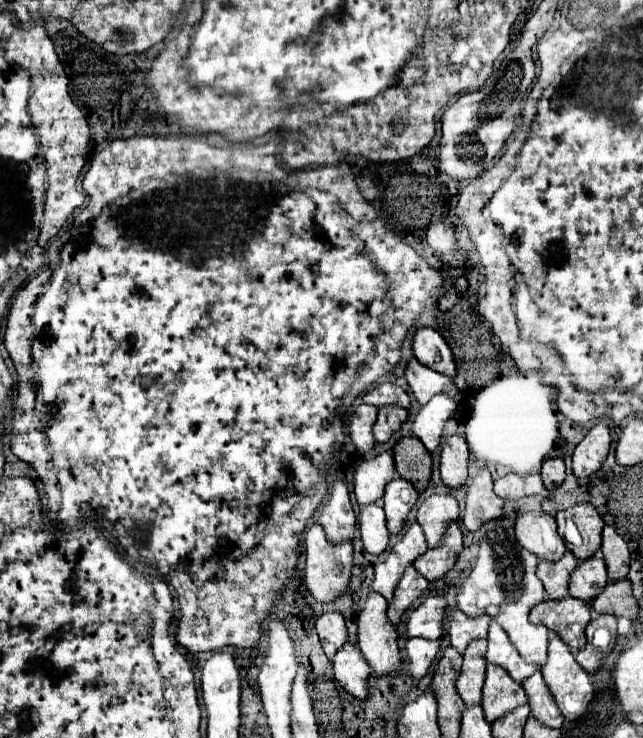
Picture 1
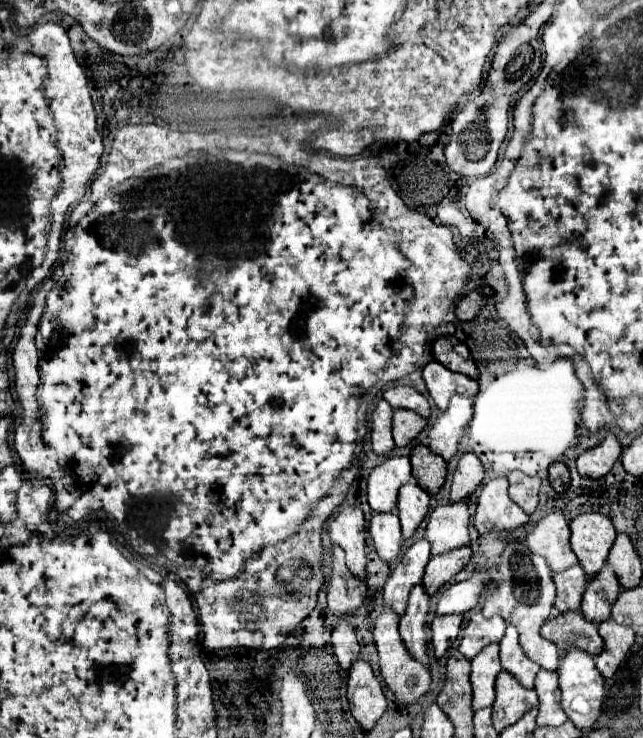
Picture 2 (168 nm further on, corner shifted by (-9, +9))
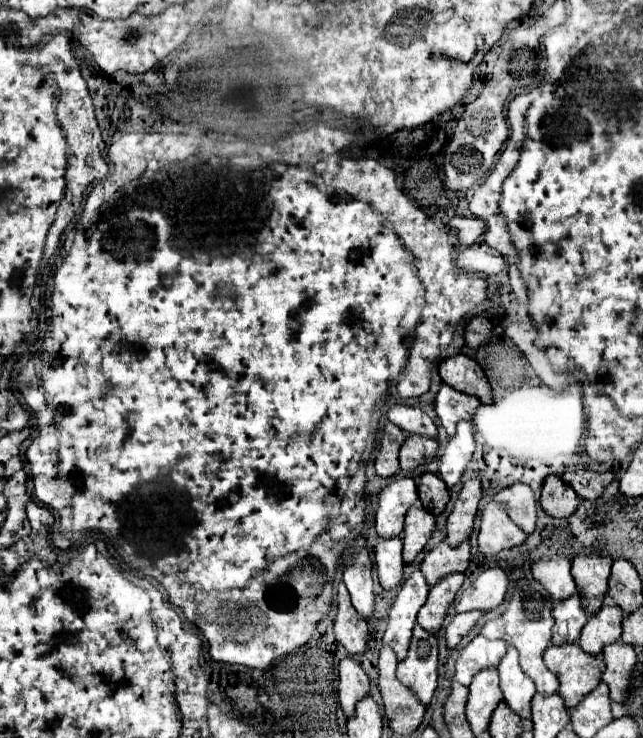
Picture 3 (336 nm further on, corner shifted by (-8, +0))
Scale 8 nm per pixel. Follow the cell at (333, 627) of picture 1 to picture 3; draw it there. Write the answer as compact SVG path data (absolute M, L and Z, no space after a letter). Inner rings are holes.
M350 657L342 659L340 667L338 667L338 675L340 675L340 687L338 687L338 701L340 707L344 711L344 715L350 719L354 715L356 703L368 695L370 689L370 681L364 673L364 669Z

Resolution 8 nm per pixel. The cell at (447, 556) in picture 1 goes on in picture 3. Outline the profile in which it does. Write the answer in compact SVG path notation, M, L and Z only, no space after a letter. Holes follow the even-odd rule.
M452 573L430 589L428 601L424 603L424 607L418 613L418 625L422 629L426 629L432 635L436 635L440 631L440 627L448 615L448 609L450 609L452 601L456 599L456 593L462 587L462 583L464 583L464 575Z

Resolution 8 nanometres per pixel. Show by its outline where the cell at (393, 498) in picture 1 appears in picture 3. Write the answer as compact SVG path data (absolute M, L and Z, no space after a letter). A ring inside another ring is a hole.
M414 505L408 515L406 515L406 525L404 525L404 561L414 563L418 553L426 547L428 539L432 537L436 519L432 513L428 513L424 507Z

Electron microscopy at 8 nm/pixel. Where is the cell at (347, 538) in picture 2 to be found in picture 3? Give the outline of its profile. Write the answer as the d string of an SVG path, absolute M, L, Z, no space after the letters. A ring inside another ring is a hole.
M366 549L348 557L348 563L344 567L344 585L352 595L352 605L368 621L374 613L374 593L372 593L372 561Z

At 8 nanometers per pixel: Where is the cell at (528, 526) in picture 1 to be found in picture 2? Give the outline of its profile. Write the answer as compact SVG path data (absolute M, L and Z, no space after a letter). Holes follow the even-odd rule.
M553 510L527 532L527 546L531 552L545 556L551 570L557 572L577 562L577 556L569 546L569 536L571 532L565 514Z

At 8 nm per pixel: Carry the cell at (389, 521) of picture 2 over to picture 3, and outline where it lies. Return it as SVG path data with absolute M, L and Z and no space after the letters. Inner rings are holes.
M380 539L376 549L376 571L380 585L384 589L394 589L402 581L404 561L402 561L402 539Z

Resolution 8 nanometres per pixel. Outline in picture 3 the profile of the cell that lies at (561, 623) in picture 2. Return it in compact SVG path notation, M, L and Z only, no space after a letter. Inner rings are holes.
M578 643L554 647L550 645L544 653L544 661L554 675L558 675L558 695L564 699L566 709L574 709L588 691L596 689L604 673L602 655L588 655Z

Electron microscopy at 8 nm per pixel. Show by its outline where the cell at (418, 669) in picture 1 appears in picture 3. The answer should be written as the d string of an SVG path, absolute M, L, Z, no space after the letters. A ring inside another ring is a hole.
M474 609L474 611L466 611L466 613L454 615L452 623L446 627L448 647L454 649L454 647L468 635L468 631L476 625L476 621L478 621L482 615L486 615L486 613L488 613L488 611L478 611L478 609Z

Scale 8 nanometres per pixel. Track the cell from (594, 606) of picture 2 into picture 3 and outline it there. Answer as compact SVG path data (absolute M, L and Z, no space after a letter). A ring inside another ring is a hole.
M604 603L602 609L592 615L582 629L580 647L590 655L598 655L606 645L616 643L622 635L622 617L624 613L620 607Z

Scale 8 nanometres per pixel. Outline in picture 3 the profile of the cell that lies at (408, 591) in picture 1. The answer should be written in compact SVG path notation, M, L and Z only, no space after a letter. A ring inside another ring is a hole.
M420 625L414 627L408 657L398 663L398 679L416 693L422 705L430 703L438 681L438 643Z

